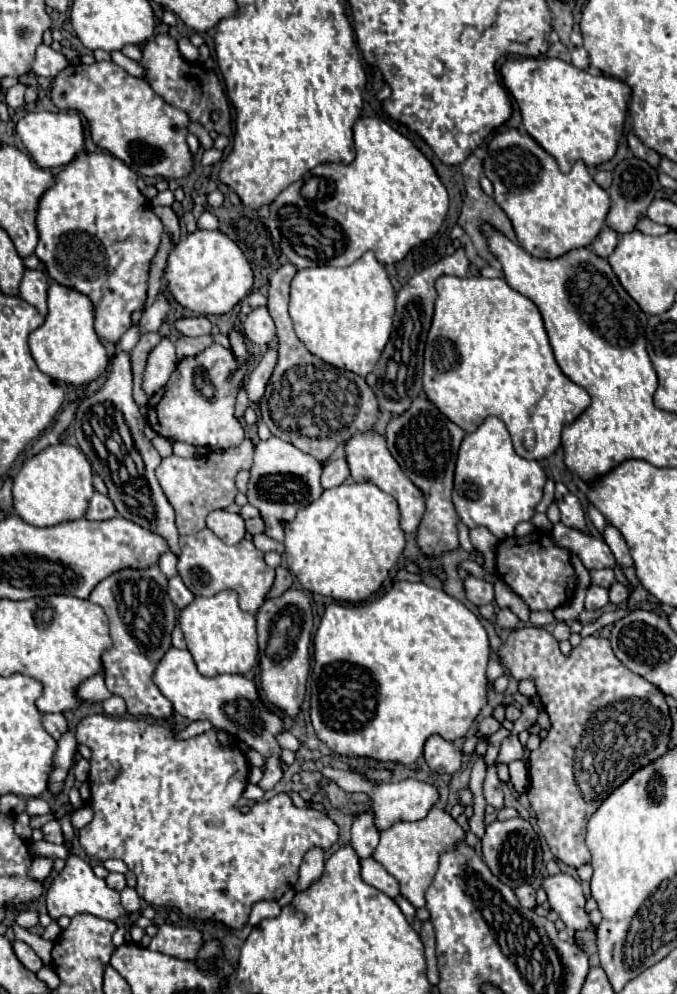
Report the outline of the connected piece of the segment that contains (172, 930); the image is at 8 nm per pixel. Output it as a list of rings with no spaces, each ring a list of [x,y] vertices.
[[[164,924],[150,942],[150,950],[172,954],[180,960],[196,960],[196,952],[202,946],[202,934],[194,928],[178,928]]]

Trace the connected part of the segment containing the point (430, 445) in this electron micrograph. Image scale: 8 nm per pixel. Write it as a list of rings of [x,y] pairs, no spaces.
[[[420,392],[418,398],[412,400],[410,408],[398,416],[394,416],[386,428],[386,442],[388,450],[394,456],[394,460],[400,464],[404,474],[424,492],[426,496],[426,512],[422,518],[422,524],[418,528],[418,546],[426,554],[440,554],[458,548],[458,530],[456,522],[460,520],[450,492],[452,492],[452,480],[454,480],[454,466],[456,466],[456,454],[460,448],[460,442],[464,438],[464,430],[458,428],[452,420],[442,416],[430,400],[426,400],[426,394]]]

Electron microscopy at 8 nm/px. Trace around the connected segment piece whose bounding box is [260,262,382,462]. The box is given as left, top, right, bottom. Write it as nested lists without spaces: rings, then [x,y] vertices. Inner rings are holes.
[[[286,262],[270,276],[268,310],[278,332],[278,364],[260,400],[260,418],[270,432],[302,452],[312,454],[318,462],[326,462],[340,442],[346,442],[358,432],[368,432],[380,418],[378,400],[366,380],[354,372],[338,370],[318,356],[310,354],[298,340],[288,316],[290,282],[296,268]]]

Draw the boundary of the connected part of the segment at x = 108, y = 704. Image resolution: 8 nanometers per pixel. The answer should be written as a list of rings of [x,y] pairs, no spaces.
[[[112,696],[112,698],[104,700],[102,708],[110,716],[124,716],[126,714],[126,704],[124,704],[124,700],[120,696]]]

